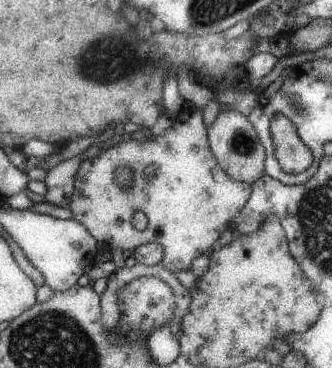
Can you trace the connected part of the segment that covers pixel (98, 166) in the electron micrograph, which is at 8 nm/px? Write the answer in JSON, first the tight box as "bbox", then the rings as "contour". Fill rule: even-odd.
{"bbox":[68,104,251,274],"contour":[[[188,104],[178,111],[171,127],[165,129],[161,135],[144,141],[129,134],[123,135],[115,145],[97,153],[91,159],[83,159],[76,176],[73,200],[68,206],[72,213],[73,202],[83,202],[83,226],[108,250],[133,250],[143,243],[160,244],[165,251],[163,266],[173,274],[189,269],[193,258],[209,252],[211,244],[221,233],[232,228],[232,218],[246,203],[251,192],[250,184],[229,178],[211,154],[206,126],[201,119],[202,109]],[[150,164],[155,167],[155,173],[153,179],[147,182],[143,178],[143,170]],[[127,166],[133,167],[134,180],[133,184],[122,187],[116,183],[116,170]],[[137,210],[143,212],[147,219],[145,229],[141,231],[133,228],[130,222],[131,215]]]}

